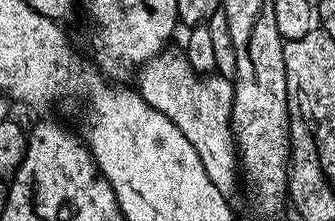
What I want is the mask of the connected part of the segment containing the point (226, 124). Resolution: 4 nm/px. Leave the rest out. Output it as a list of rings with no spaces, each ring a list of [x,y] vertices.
[[[166,49],[140,68],[141,96],[159,113],[171,117],[179,129],[183,129],[183,137],[191,141],[195,153],[199,153],[199,161],[203,161],[203,169],[207,169],[207,177],[215,181],[215,189],[225,196],[232,196],[232,191],[239,183],[239,156],[237,139],[233,135],[233,85],[223,76],[210,73],[198,75],[187,57],[180,51]]]

